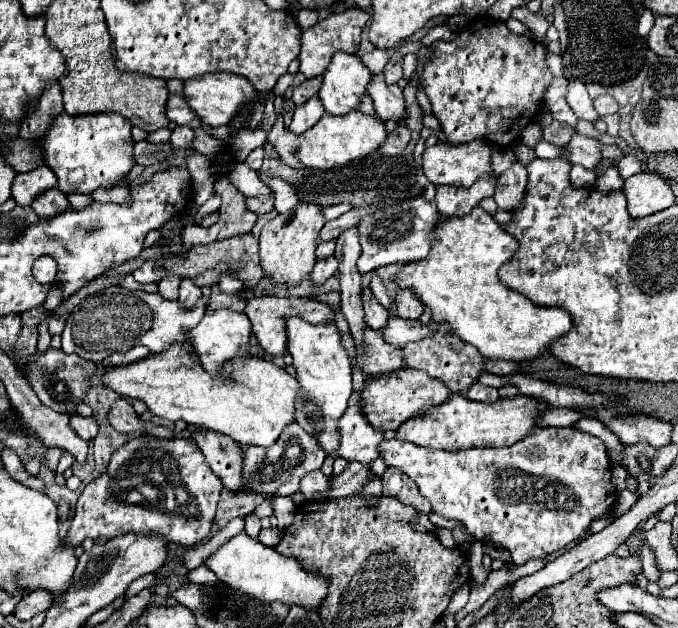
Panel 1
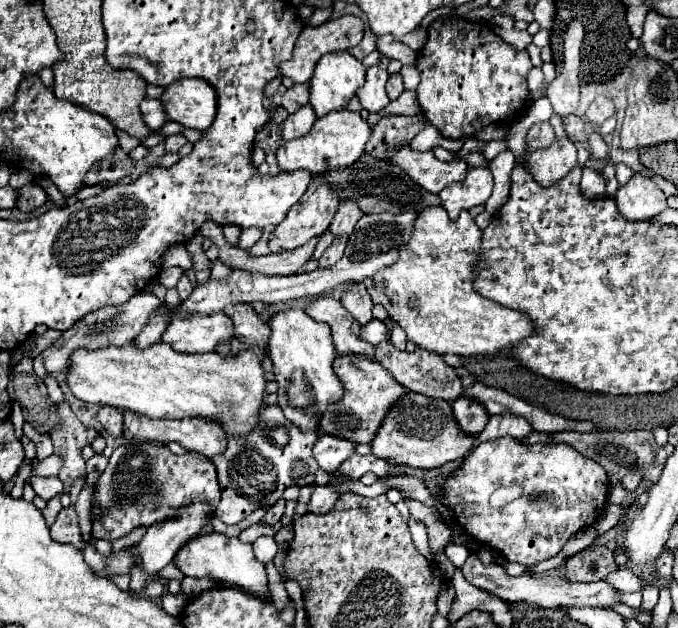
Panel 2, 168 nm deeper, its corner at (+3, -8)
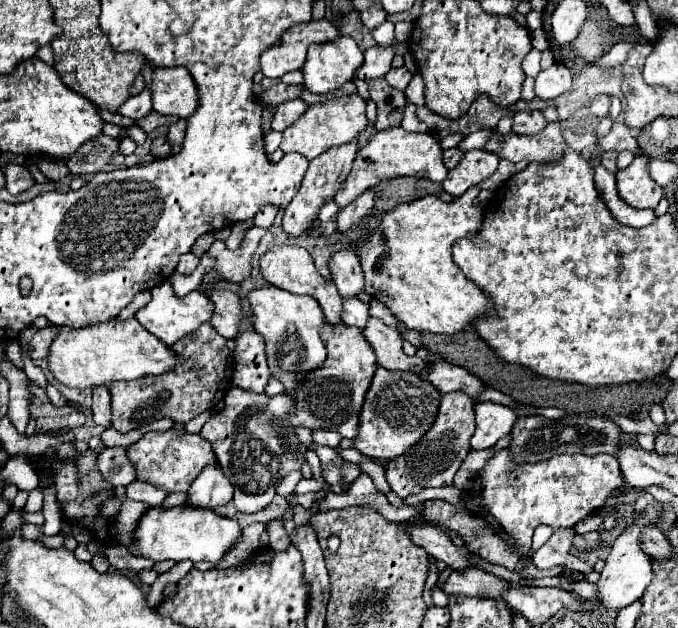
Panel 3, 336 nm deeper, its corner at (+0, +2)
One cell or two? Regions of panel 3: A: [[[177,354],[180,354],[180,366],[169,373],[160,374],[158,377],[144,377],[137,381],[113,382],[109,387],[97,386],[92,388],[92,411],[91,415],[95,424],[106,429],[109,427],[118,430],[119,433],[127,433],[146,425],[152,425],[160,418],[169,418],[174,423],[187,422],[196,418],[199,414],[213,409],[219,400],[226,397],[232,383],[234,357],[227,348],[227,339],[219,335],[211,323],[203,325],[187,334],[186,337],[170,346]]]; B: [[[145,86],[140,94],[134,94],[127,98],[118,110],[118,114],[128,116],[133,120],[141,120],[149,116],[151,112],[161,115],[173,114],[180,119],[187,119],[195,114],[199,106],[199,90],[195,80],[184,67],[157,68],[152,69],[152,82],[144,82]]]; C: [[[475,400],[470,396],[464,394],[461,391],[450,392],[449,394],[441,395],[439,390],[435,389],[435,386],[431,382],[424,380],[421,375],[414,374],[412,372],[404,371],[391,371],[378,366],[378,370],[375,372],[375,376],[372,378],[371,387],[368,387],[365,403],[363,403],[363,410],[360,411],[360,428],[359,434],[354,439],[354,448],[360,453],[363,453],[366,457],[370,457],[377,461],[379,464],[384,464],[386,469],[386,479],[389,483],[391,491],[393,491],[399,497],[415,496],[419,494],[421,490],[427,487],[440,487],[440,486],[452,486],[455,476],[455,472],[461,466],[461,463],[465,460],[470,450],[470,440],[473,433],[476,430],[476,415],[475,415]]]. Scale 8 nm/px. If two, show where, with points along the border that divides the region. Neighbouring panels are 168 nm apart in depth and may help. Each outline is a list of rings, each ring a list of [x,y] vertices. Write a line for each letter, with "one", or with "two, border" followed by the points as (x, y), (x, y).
A: two, border (108, 387), (107, 389), (111, 397), (111, 426)
B: two, border (152, 82), (150, 89), (152, 109), (154, 111)
C: two, border (442, 395), (431, 427), (405, 453), (392, 457), (384, 464)

